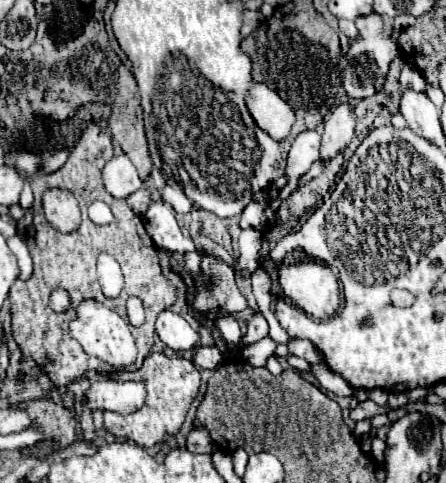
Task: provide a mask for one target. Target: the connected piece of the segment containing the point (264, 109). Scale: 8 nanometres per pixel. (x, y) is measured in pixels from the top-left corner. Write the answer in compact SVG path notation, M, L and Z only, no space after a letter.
M252 84L246 94L246 106L256 124L274 140L284 140L296 120L294 110L266 84Z

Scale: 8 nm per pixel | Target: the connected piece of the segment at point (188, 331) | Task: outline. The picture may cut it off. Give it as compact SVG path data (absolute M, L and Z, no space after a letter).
M162 310L156 318L156 332L160 340L170 346L176 352L184 352L196 346L198 334L192 330L192 326L176 312Z

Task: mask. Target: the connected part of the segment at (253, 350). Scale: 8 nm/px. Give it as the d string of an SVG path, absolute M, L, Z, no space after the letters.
M266 336L266 338L262 338L260 342L244 348L244 350L242 350L242 356L244 356L244 360L250 362L252 366L260 368L260 366L266 366L266 360L276 354L276 346L278 346L278 344L276 344L270 336Z

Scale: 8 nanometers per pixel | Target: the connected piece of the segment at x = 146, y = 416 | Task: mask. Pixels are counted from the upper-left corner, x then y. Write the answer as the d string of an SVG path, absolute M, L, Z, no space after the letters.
M162 352L160 354L150 354L142 368L136 372L120 372L120 380L140 380L146 384L148 398L142 410L130 414L130 416L120 416L111 411L103 412L104 428L114 434L116 438L124 440L134 440L138 446L154 446L164 440L164 434L176 434L186 418L186 412L192 404L192 400L198 394L200 388L200 372L194 366L192 360L186 360L182 356L168 358Z

